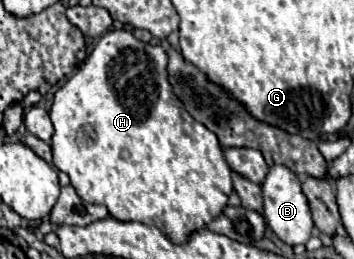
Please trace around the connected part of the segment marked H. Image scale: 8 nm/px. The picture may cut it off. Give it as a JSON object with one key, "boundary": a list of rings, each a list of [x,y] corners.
{"boundary":[[[126,30],[106,32],[84,66],[54,94],[50,108],[54,124],[52,164],[70,176],[70,184],[84,202],[104,204],[116,220],[156,226],[172,242],[186,242],[194,230],[204,228],[224,210],[232,192],[232,180],[216,134],[196,122],[172,92],[166,70],[168,50],[170,44],[166,40],[158,46],[146,42],[144,56],[144,42],[136,40],[134,34]]]}

